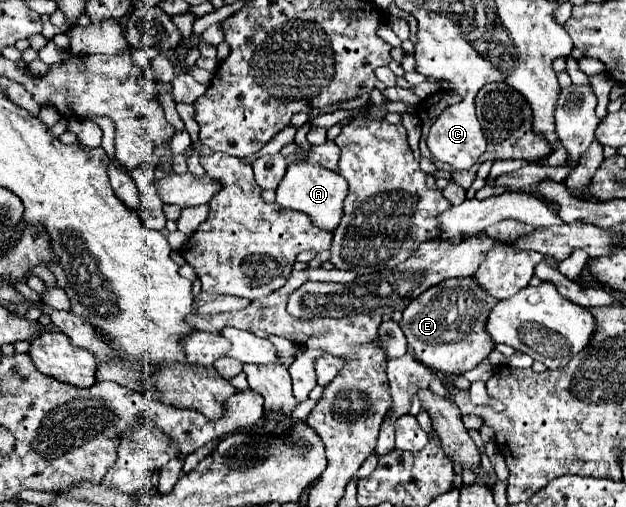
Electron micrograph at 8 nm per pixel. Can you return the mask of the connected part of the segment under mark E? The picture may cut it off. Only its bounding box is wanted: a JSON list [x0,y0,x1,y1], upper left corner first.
[400,276,498,374]

